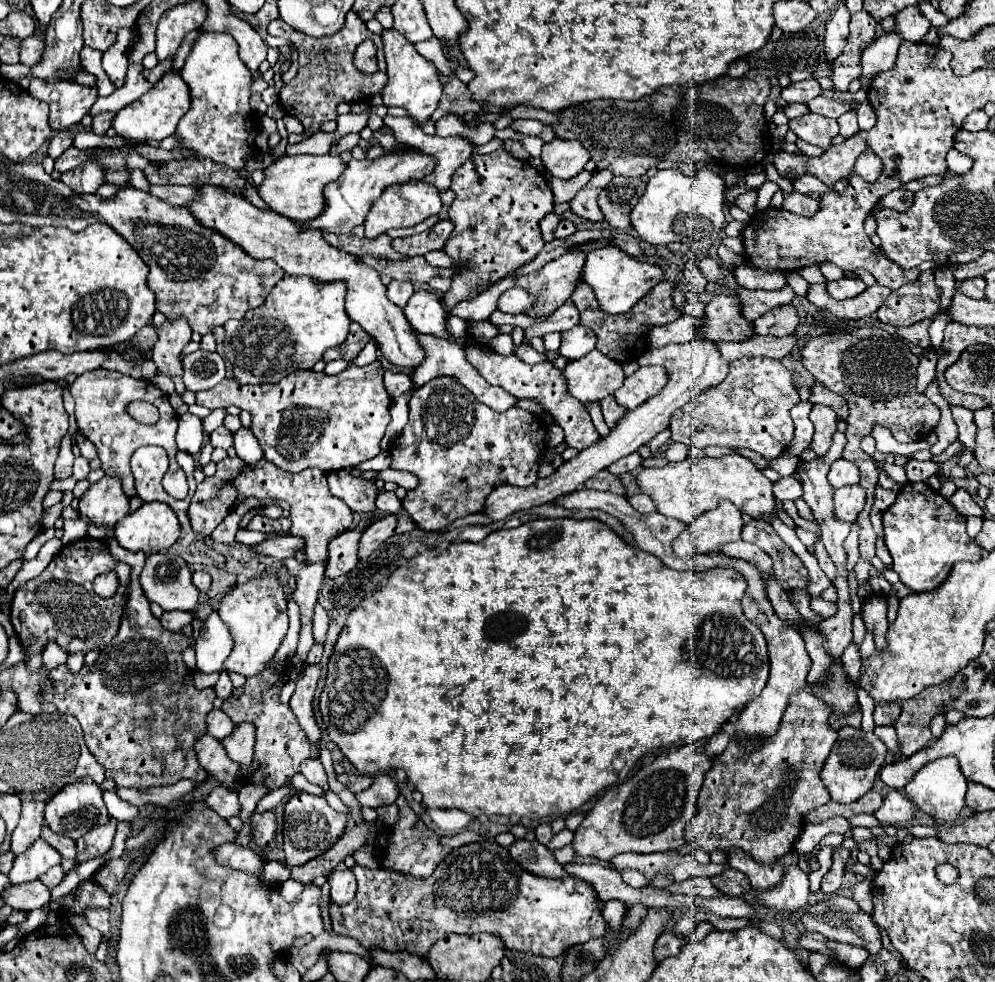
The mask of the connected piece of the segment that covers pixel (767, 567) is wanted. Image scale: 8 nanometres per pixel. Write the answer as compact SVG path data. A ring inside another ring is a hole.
M737 541L737 543L731 543L729 547L723 545L721 553L733 555L733 557L739 557L739 559L745 559L747 563L755 565L757 571L761 573L763 585L765 585L765 589L767 589L767 579L765 579L763 575L773 571L773 563L771 563L771 557L769 557L761 547L757 547L757 545L753 545L753 543L747 543L747 541Z

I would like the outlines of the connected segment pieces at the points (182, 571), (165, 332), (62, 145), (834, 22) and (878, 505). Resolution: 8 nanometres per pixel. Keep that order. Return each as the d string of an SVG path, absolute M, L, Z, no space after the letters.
M153 553L147 557L141 571L141 587L151 603L157 603L163 611L193 611L199 603L199 589L191 581L191 569L187 561L173 553Z
M183 319L175 323L165 321L161 327L157 327L157 333L159 341L151 351L151 359L155 361L159 373L165 377L183 377L181 355L191 341L191 327Z
M61 129L61 131L55 131L53 137L51 137L48 142L47 153L49 157L57 159L57 157L59 157L71 143L73 143L73 135L65 137L65 131L63 131L63 129Z
M841 3L825 27L825 62L831 70L835 57L839 57L845 47L845 41L849 35L849 17L851 13L847 5Z
M875 485L873 497L875 497L875 501L873 501L873 509L871 509L871 523L873 523L873 529L875 529L877 537L883 537L881 515L891 507L891 503L897 497L897 493L895 491L889 491L889 489L883 489L881 485Z

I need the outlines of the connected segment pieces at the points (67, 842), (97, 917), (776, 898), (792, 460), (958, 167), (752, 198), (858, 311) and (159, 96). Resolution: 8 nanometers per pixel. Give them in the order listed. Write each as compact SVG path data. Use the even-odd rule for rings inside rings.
M43 827L41 837L45 837L45 839L49 841L49 845L53 845L53 847L61 853L61 857L75 861L75 857L77 857L77 847L75 847L75 841L73 841L73 839L63 837L63 835L59 835L59 833L51 833L51 829L47 829L47 827Z
M87 909L81 915L87 917L87 921L89 921L91 927L95 927L97 931L101 931L101 935L103 935L105 941L109 941L109 937L111 937L111 925L107 921L107 911L105 909Z
M797 863L783 867L783 881L773 891L763 891L755 899L757 905L771 907L775 911L799 911L807 905L809 899L809 873L803 871Z
M781 455L777 459L773 459L769 465L781 475L781 477L791 477L795 473L795 467L797 467L797 457L791 457L791 455Z
M952 148L947 156L946 161L950 171L957 175L967 173L973 165L973 161L970 157L959 153L956 149Z
M753 189L753 191L747 191L745 195L741 195L741 197L735 201L735 205L741 207L743 211L747 211L749 215L755 213L755 203L757 203L757 191L755 191L755 189Z
M873 285L873 287L867 287L859 297L829 303L829 315L839 321L859 321L873 315L889 295L891 295L891 289L883 285Z
M171 69L163 79L159 79L145 95L141 95L137 101L125 105L113 119L113 129L119 137L131 139L131 141L161 141L175 133L175 125L179 119L189 111L191 95L189 87L181 77L181 71Z

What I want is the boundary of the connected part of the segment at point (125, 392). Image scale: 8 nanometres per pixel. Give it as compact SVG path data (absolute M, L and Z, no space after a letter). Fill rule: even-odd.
M97 369L91 373L83 373L75 379L75 383L69 385L69 391L75 399L75 419L79 431L83 431L97 447L97 455L101 459L101 467L107 475L119 475L123 481L123 489L129 497L135 495L133 487L133 473L129 467L129 459L133 451L141 445L159 445L167 451L169 455L169 469L163 477L162 485L175 499L185 499L187 497L187 479L183 469L175 461L177 445L175 445L175 433L177 433L177 413L169 405L169 397L155 387L151 381L143 379L133 379L127 375L121 375L117 371L107 371L107 369ZM131 401L149 401L159 409L159 421L153 425L143 425L135 421L127 413L127 405Z

